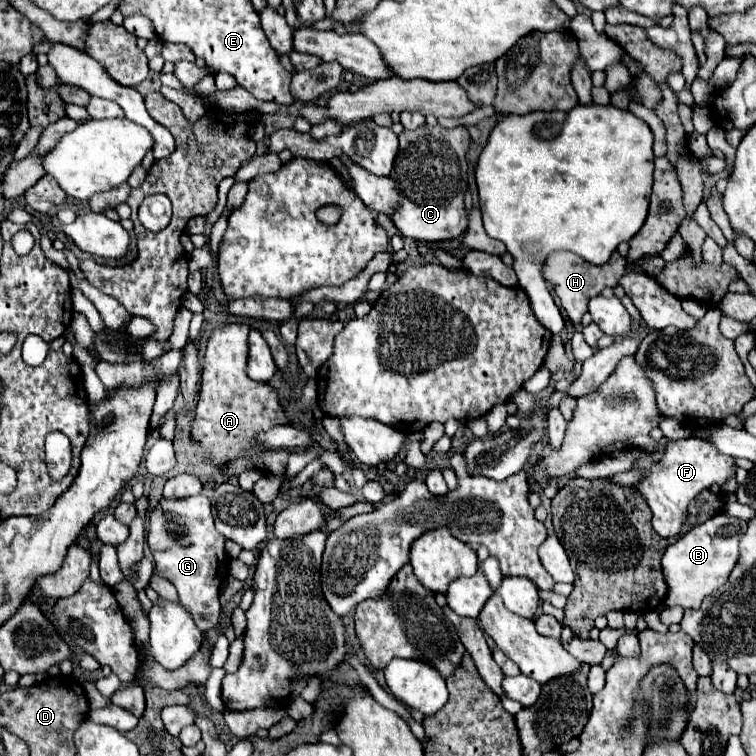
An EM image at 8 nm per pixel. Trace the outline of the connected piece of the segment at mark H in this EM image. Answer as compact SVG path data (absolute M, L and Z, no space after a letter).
M555 251L551 253L545 263L543 263L543 279L551 285L555 285L555 295L559 297L563 309L567 311L569 319L573 323L579 323L583 313L587 311L587 301L597 295L599 291L603 291L605 287L609 285L617 285L619 279L625 275L625 265L627 265L627 259L621 257L617 251L611 255L611 259L605 263L605 265L591 265L587 263L585 259L581 259L579 255L575 253L569 253L569 251Z

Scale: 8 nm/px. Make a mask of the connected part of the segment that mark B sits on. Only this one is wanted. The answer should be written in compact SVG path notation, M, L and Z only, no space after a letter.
M719 513L705 523L693 527L689 533L671 543L661 559L663 577L667 579L665 605L679 605L683 609L699 609L701 601L721 587L739 559L739 533L735 529L735 517Z

